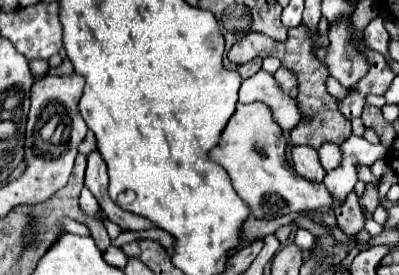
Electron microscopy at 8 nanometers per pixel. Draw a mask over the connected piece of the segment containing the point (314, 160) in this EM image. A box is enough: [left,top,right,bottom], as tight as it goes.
[292,146,324,182]

